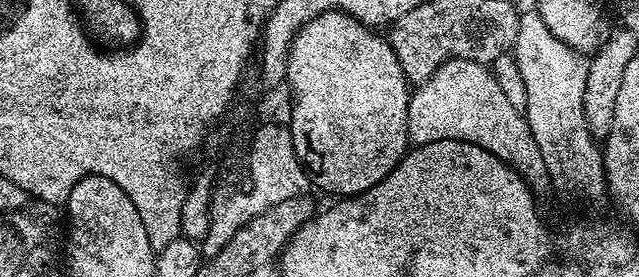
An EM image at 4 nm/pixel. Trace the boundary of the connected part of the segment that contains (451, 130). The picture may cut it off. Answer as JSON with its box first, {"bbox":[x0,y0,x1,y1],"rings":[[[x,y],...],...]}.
{"bbox":[409,58,551,196],"rings":[[[452,58],[443,63],[427,81],[420,83],[409,96],[409,141],[413,146],[435,144],[435,140],[463,140],[467,144],[475,144],[491,152],[491,156],[503,160],[503,164],[510,166],[529,185],[534,195],[541,196],[545,189],[550,189],[551,183],[547,164],[543,164],[543,155],[539,153],[539,144],[535,144],[535,136],[531,136],[524,113],[513,107],[500,80],[489,70],[492,69],[484,62]]]}

